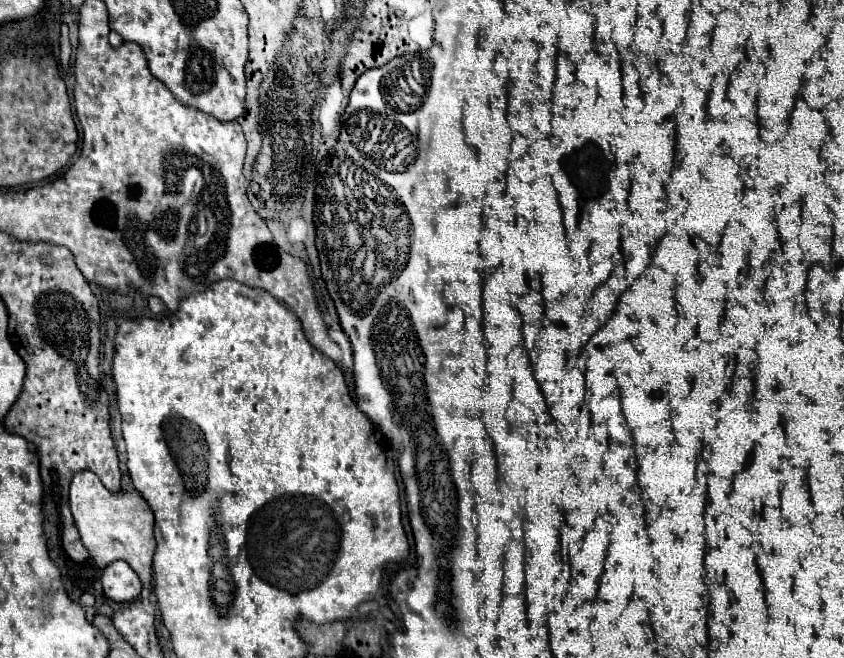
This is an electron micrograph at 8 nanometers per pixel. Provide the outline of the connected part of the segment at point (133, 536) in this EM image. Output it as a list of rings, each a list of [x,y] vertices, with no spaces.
[[[78,472],[70,486],[70,508],[80,532],[80,538],[90,552],[90,558],[98,568],[108,566],[110,560],[126,560],[136,572],[144,589],[151,589],[152,556],[154,556],[154,536],[152,520],[154,514],[142,494],[118,490],[110,492],[94,472]]]

